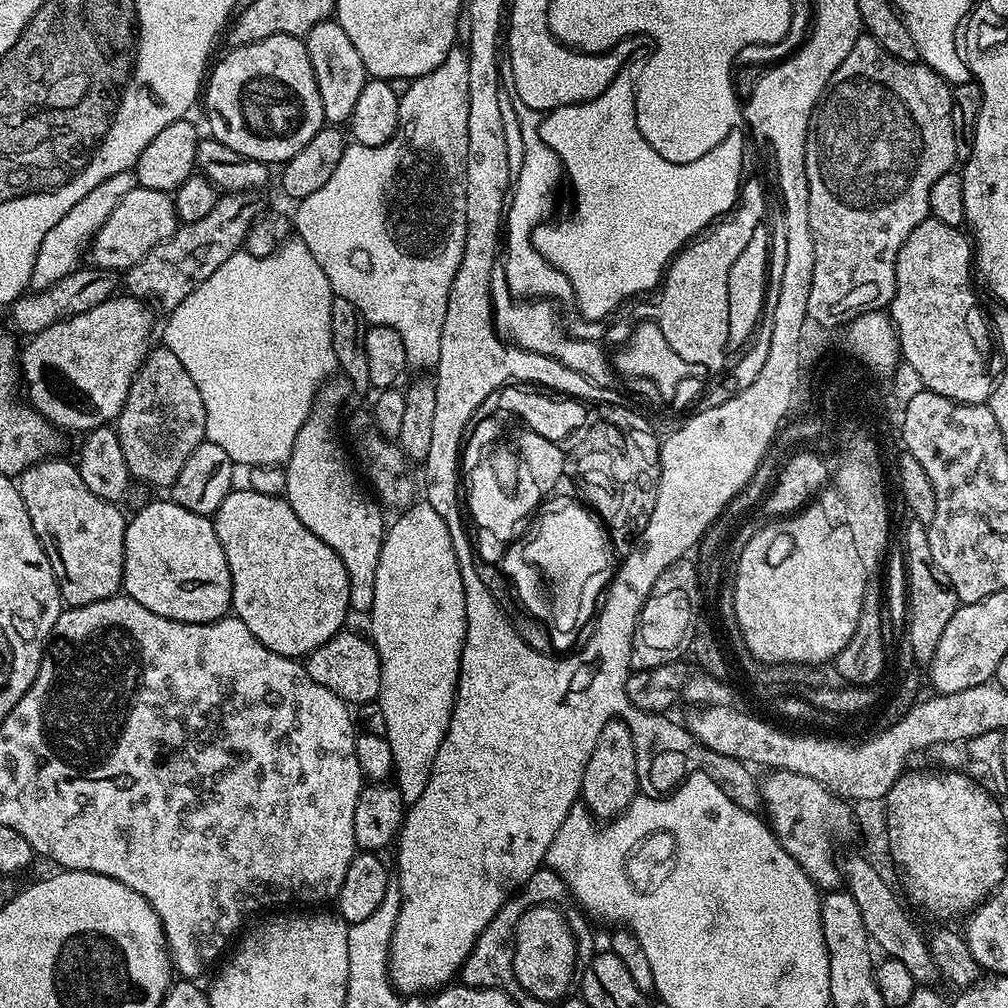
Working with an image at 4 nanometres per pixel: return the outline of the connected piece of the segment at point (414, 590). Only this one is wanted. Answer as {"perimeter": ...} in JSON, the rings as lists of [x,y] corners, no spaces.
{"perimeter":[[[417,502],[411,508],[407,508],[399,513],[396,521],[387,525],[382,542],[382,550],[378,558],[378,574],[374,578],[374,602],[370,619],[372,619],[372,632],[370,639],[375,644],[380,655],[380,669],[382,678],[380,679],[380,694],[378,702],[382,706],[382,715],[386,717],[386,734],[390,750],[392,751],[392,767],[394,769],[394,783],[399,788],[405,805],[410,806],[418,798],[422,798],[422,790],[426,790],[428,779],[434,766],[434,758],[438,754],[438,746],[442,746],[442,738],[446,738],[446,730],[450,726],[452,708],[456,705],[456,683],[460,677],[460,659],[464,649],[464,639],[466,638],[466,598],[464,597],[464,587],[462,586],[462,574],[460,573],[460,563],[454,554],[454,542],[450,538],[450,530],[446,530],[446,522],[434,506],[427,502]]]}

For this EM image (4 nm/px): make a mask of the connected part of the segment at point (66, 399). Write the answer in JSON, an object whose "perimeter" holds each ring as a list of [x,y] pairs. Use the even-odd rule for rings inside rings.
{"perimeter":[[[117,294],[112,299],[102,302],[102,306],[94,306],[94,310],[86,310],[86,314],[74,314],[70,318],[66,318],[62,322],[58,322],[54,326],[50,326],[46,330],[37,332],[35,336],[31,337],[27,341],[28,345],[23,345],[22,351],[18,356],[18,368],[22,373],[22,380],[28,383],[28,397],[26,397],[27,403],[31,407],[35,408],[49,424],[55,424],[57,429],[65,430],[69,428],[72,432],[80,432],[79,434],[87,434],[94,428],[105,427],[109,422],[115,421],[116,417],[120,415],[122,406],[126,402],[126,394],[130,390],[132,380],[136,376],[136,372],[142,366],[144,357],[148,355],[150,351],[150,345],[152,340],[152,312],[147,303],[143,300],[136,299],[135,296],[129,296],[127,294]],[[52,368],[73,388],[73,392],[69,396],[64,396],[64,392],[58,385],[52,384]]]}

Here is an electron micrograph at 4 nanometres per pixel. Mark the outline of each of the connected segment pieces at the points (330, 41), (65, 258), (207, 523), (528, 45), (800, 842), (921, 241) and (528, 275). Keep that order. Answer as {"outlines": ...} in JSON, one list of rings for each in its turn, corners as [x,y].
{"outlines":[[[[326,19],[314,26],[305,37],[308,57],[316,74],[319,96],[322,98],[324,119],[330,124],[347,123],[352,116],[354,105],[368,79],[362,58],[346,32],[335,20]]],[[[132,174],[111,176],[106,178],[104,184],[94,186],[94,190],[90,190],[90,194],[86,194],[86,198],[82,198],[82,202],[78,202],[78,206],[74,206],[74,210],[70,210],[70,214],[66,214],[66,218],[58,222],[58,226],[53,226],[50,234],[46,234],[46,238],[42,238],[42,246],[36,252],[31,287],[36,290],[49,288],[54,282],[76,271],[81,263],[80,255],[83,252],[85,255],[98,225],[106,218],[110,218],[114,206],[118,206],[121,198],[134,187],[137,187],[137,182],[135,175]]],[[[171,498],[152,500],[145,508],[138,509],[133,516],[130,516],[124,530],[124,582],[122,588],[130,598],[134,598],[134,602],[146,606],[146,610],[154,610],[154,614],[158,614],[162,618],[190,622],[191,624],[209,624],[229,615],[232,607],[232,579],[230,578],[230,566],[226,562],[226,554],[222,550],[222,542],[218,542],[215,523],[209,517],[199,516],[178,506]]],[[[512,24],[512,30],[506,34],[506,43],[512,48],[520,95],[528,104],[537,107],[552,107],[553,104],[565,104],[596,95],[606,83],[610,83],[617,65],[624,60],[629,49],[623,46],[619,47],[619,51],[600,55],[574,53],[570,49],[563,49],[549,31],[545,31],[545,24]]],[[[775,770],[769,771],[765,780],[762,780],[762,804],[766,809],[768,807],[768,816],[766,815],[767,823],[770,825],[773,832],[776,833],[776,839],[779,840],[781,846],[794,857],[802,866],[802,870],[811,878],[813,884],[820,890],[836,890],[842,884],[842,868],[838,863],[838,856],[836,860],[836,836],[844,836],[848,831],[854,828],[853,809],[849,807],[843,799],[838,798],[826,786],[822,786],[818,782],[814,782],[814,778],[806,778],[806,774],[794,774],[793,772],[778,772]]],[[[926,219],[914,230],[910,238],[902,242],[896,259],[896,296],[890,305],[890,319],[896,326],[900,339],[900,355],[903,363],[918,372],[923,387],[934,394],[942,394],[955,404],[983,404],[992,395],[993,373],[988,373],[988,355],[993,355],[994,340],[988,337],[988,324],[984,312],[968,285],[968,268],[974,264],[974,248],[967,235],[946,222]]],[[[516,106],[516,110],[518,110],[518,118],[520,118],[520,122],[518,122],[518,136],[512,136],[505,145],[505,153],[506,158],[510,158],[511,156],[522,156],[522,158],[518,158],[518,162],[514,162],[514,164],[518,164],[520,168],[524,168],[522,172],[520,172],[520,188],[517,193],[516,202],[514,202],[514,209],[510,208],[508,210],[508,225],[506,225],[506,233],[508,235],[508,257],[506,258],[506,270],[508,272],[508,279],[511,280],[512,288],[515,288],[515,292],[529,293],[538,288],[537,282],[532,281],[535,278],[536,272],[535,268],[539,269],[541,267],[540,263],[540,254],[538,254],[538,250],[536,250],[536,244],[532,244],[532,248],[526,244],[526,234],[534,228],[534,230],[538,230],[538,228],[542,228],[544,224],[548,224],[548,217],[546,217],[546,213],[549,211],[550,206],[554,206],[552,201],[552,193],[558,190],[560,186],[560,182],[562,180],[562,167],[557,157],[552,156],[552,152],[548,152],[543,144],[540,144],[539,136],[536,136],[535,128],[537,123],[537,117],[530,112],[530,110],[526,110],[524,106]]]]}

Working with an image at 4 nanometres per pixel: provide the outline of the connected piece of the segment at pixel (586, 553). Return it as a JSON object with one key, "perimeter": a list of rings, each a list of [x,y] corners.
{"perimeter":[[[559,496],[549,499],[539,509],[538,515],[527,525],[528,533],[526,528],[523,535],[507,545],[509,548],[504,556],[504,572],[508,575],[517,598],[524,603],[525,610],[534,619],[544,623],[549,642],[556,648],[564,648],[556,650],[572,650],[581,643],[586,629],[593,623],[598,605],[614,575],[614,549],[608,539],[608,529],[595,512],[585,507],[579,499],[576,501],[568,496]]]}

